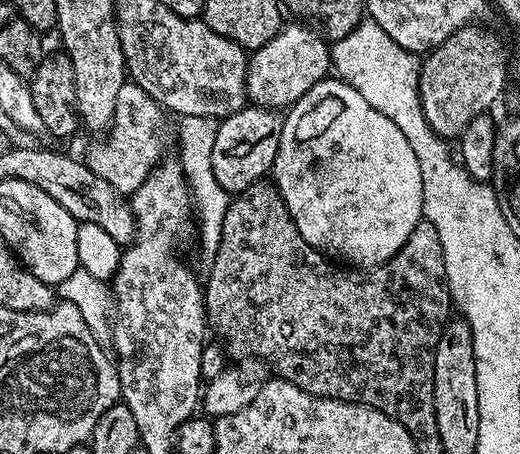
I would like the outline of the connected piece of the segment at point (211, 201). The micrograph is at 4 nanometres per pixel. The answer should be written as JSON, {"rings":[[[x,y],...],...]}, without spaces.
{"rings":[[[179,116],[174,127],[174,135],[180,138],[179,156],[184,165],[184,175],[188,178],[188,190],[192,196],[195,222],[200,222],[200,247],[208,254],[215,256],[222,237],[222,221],[230,202],[230,193],[218,185],[210,157],[214,153],[214,137],[218,137],[218,123],[210,116]]]}

